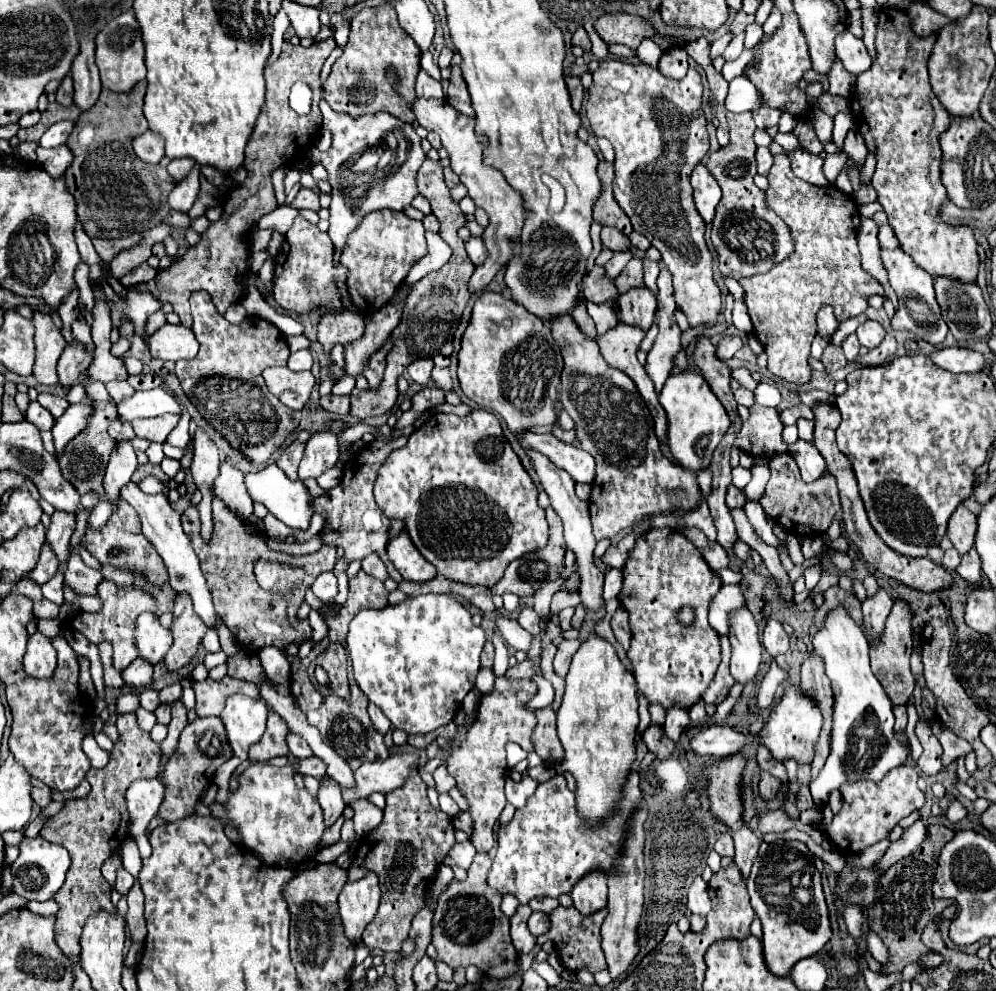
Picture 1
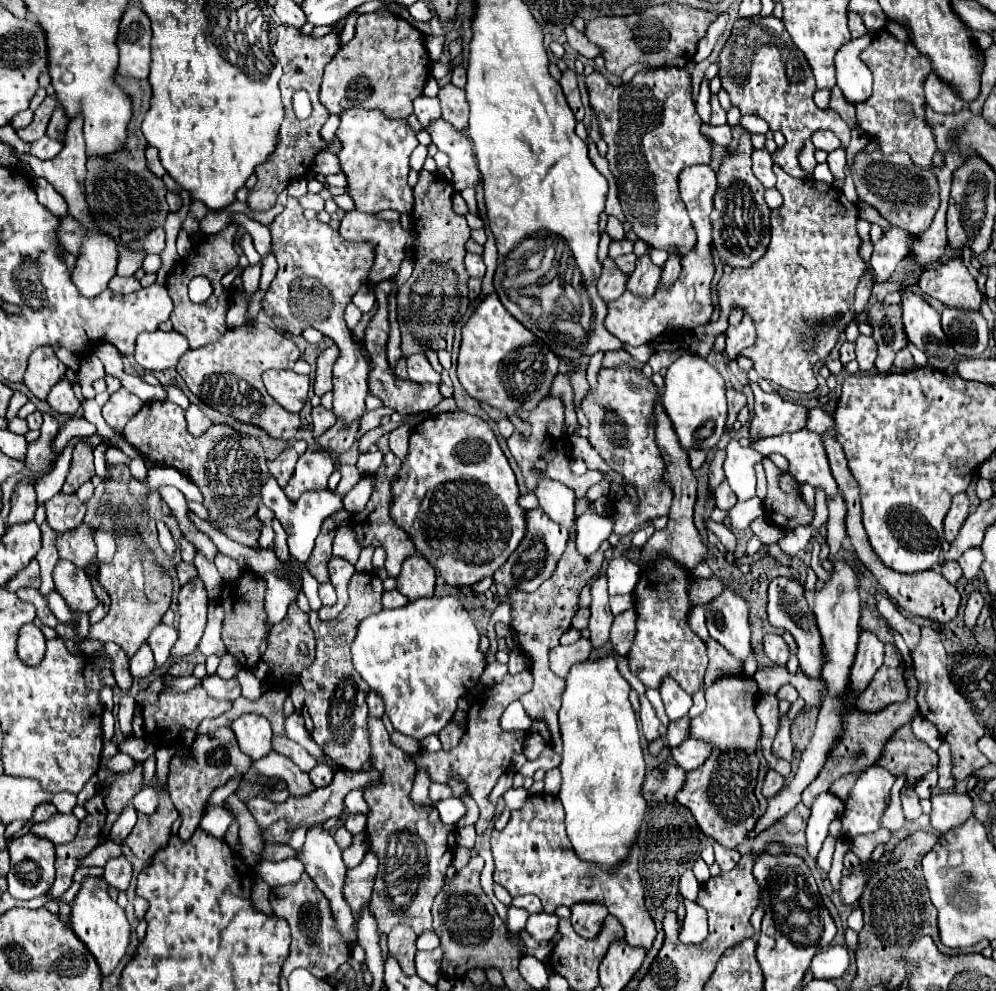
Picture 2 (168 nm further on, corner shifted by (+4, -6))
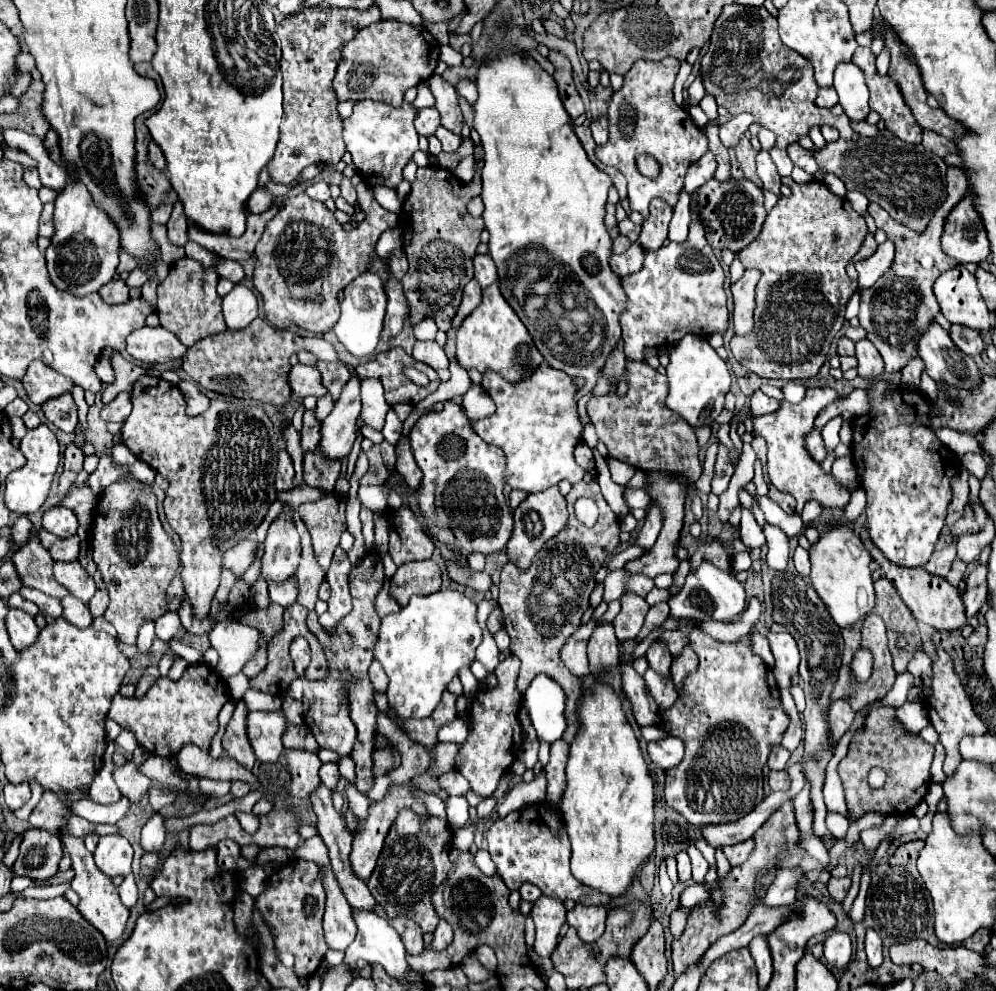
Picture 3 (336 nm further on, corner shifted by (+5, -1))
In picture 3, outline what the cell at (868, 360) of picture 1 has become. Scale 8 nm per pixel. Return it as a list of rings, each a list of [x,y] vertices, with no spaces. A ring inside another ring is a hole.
[[[947,167],[947,199],[941,209],[935,211],[929,227],[919,233],[901,223],[897,223],[883,207],[877,203],[869,203],[869,215],[875,219],[877,229],[887,233],[887,239],[895,243],[895,259],[891,269],[869,289],[861,291],[861,327],[867,331],[867,339],[875,343],[877,351],[885,361],[885,371],[895,373],[905,367],[905,363],[917,355],[917,341],[925,327],[935,319],[939,311],[939,303],[933,295],[933,281],[947,269],[955,267],[957,261],[947,257],[941,251],[941,233],[943,223],[949,211],[959,203],[967,189],[967,175],[961,167]]]

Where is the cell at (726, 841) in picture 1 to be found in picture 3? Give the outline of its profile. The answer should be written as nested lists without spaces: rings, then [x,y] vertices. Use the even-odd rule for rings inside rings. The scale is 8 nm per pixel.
[[[747,839],[745,843],[737,843],[737,845],[731,845],[731,847],[723,847],[723,853],[725,853],[725,857],[731,865],[745,863],[751,851],[753,851],[753,839]]]

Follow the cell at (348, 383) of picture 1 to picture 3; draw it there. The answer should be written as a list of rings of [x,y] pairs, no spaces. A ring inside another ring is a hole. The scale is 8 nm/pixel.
[[[327,393],[317,401],[317,419],[323,421],[331,413],[331,409],[333,409],[333,397]]]

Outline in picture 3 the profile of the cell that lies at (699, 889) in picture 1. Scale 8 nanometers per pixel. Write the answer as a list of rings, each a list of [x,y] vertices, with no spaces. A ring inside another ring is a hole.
[[[685,851],[677,855],[677,869],[679,869],[679,881],[691,881],[691,861]]]

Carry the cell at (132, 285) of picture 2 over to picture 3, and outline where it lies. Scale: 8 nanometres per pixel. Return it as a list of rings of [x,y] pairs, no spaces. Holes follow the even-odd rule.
[[[115,277],[113,281],[109,281],[105,287],[101,287],[101,297],[105,299],[105,303],[125,303],[129,301],[129,287],[123,279]]]

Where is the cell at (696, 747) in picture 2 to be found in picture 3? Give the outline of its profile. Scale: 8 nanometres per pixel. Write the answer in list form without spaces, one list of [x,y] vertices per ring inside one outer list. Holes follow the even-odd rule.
[[[667,737],[667,739],[661,739],[661,741],[653,741],[649,743],[647,751],[649,751],[649,757],[651,761],[659,767],[659,769],[669,769],[669,767],[675,767],[677,763],[681,763],[683,755],[685,755],[685,743],[681,743],[679,737]]]

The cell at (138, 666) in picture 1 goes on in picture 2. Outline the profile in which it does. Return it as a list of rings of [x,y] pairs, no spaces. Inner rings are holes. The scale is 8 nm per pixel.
[[[144,642],[140,646],[140,650],[132,656],[130,672],[132,672],[134,678],[146,678],[152,670],[154,670],[154,656],[152,656],[152,650],[150,650],[148,642]]]

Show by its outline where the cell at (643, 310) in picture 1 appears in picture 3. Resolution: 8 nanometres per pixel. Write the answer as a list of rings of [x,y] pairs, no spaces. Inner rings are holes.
[[[653,199],[649,209],[651,209],[651,215],[649,219],[643,221],[643,229],[637,239],[637,243],[645,247],[645,253],[657,251],[663,245],[663,241],[667,239],[667,227],[673,215],[673,209],[663,199]]]

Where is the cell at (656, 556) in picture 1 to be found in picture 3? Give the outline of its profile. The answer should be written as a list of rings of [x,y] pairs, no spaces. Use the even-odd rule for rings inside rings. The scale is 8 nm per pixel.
[[[663,631],[659,635],[659,639],[661,639],[661,643],[665,643],[669,647],[669,653],[673,657],[679,657],[681,651],[689,645],[689,637],[683,631]]]

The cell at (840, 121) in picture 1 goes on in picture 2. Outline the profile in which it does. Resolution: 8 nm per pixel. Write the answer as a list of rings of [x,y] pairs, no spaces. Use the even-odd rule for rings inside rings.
[[[838,148],[834,152],[828,152],[828,160],[826,162],[828,162],[828,166],[830,166],[832,174],[834,174],[832,186],[842,190],[842,186],[844,186],[844,168],[846,168],[846,150]]]

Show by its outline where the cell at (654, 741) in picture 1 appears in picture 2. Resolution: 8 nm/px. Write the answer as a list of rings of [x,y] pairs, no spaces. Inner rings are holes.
[[[640,696],[640,722],[642,722],[642,732],[648,742],[652,742],[664,734],[664,728],[646,696]]]

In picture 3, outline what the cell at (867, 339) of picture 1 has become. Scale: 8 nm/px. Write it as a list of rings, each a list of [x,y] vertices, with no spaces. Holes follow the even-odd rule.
[[[861,339],[855,343],[857,361],[859,361],[859,377],[863,379],[877,379],[883,373],[883,359],[875,351],[875,345],[869,339]]]

